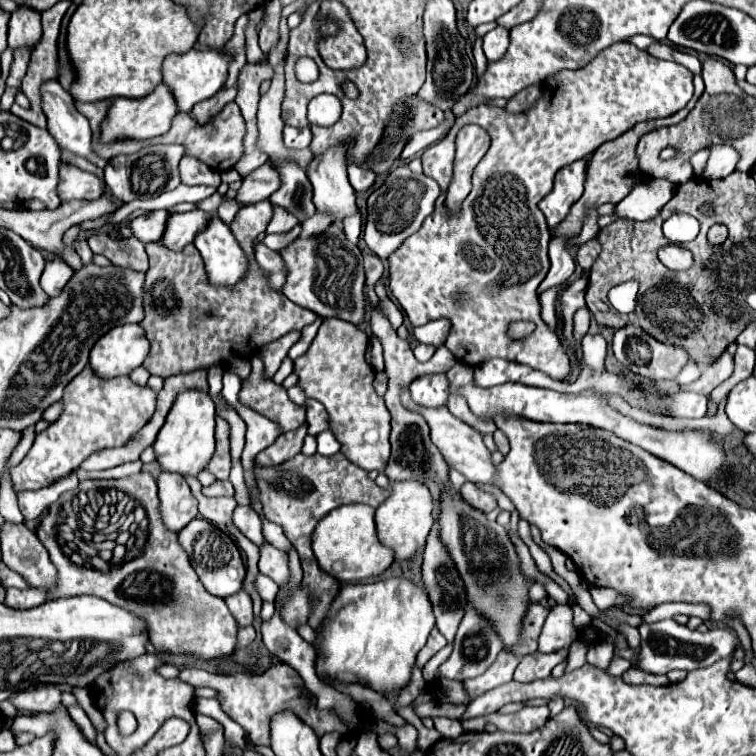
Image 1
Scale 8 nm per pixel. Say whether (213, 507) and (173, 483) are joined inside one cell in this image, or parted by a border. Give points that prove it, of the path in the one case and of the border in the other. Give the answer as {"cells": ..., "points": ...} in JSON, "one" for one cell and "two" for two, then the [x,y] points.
{"cells":"two","points":[[185,478],[187,484],[190,486],[194,498],[196,498],[198,502],[199,516]]}

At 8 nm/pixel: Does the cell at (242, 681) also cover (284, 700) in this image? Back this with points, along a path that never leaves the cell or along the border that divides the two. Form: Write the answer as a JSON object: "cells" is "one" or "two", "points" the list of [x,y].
{"cells":"one","points":[[266,681]]}

